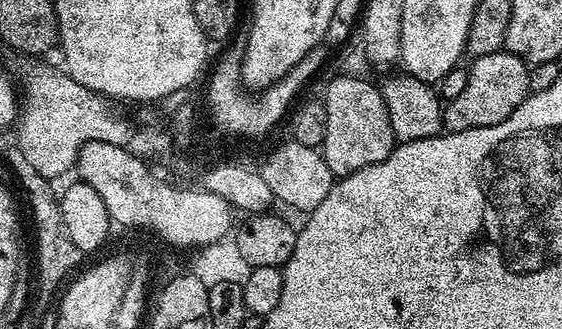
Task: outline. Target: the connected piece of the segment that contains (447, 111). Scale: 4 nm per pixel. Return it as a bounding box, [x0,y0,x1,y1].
[442,48,531,132]

